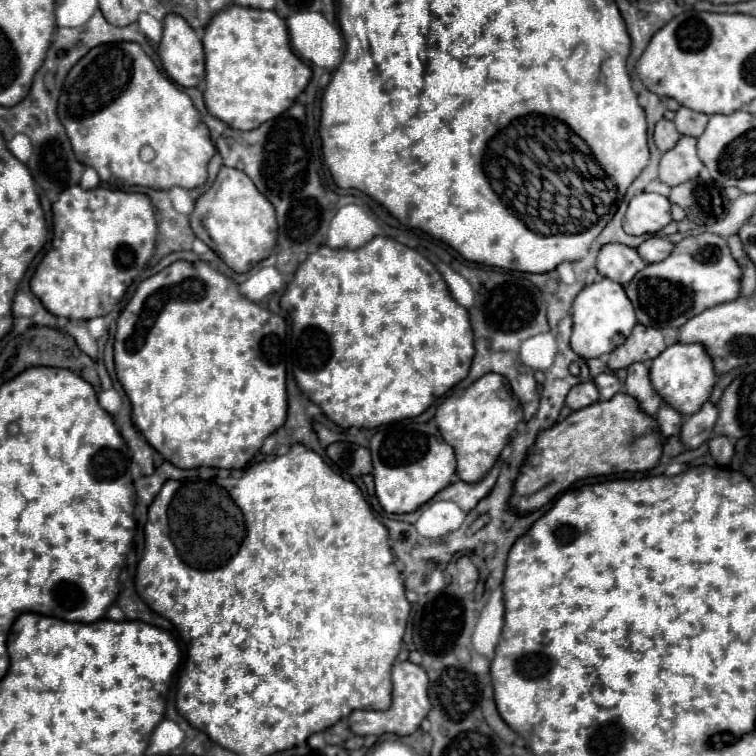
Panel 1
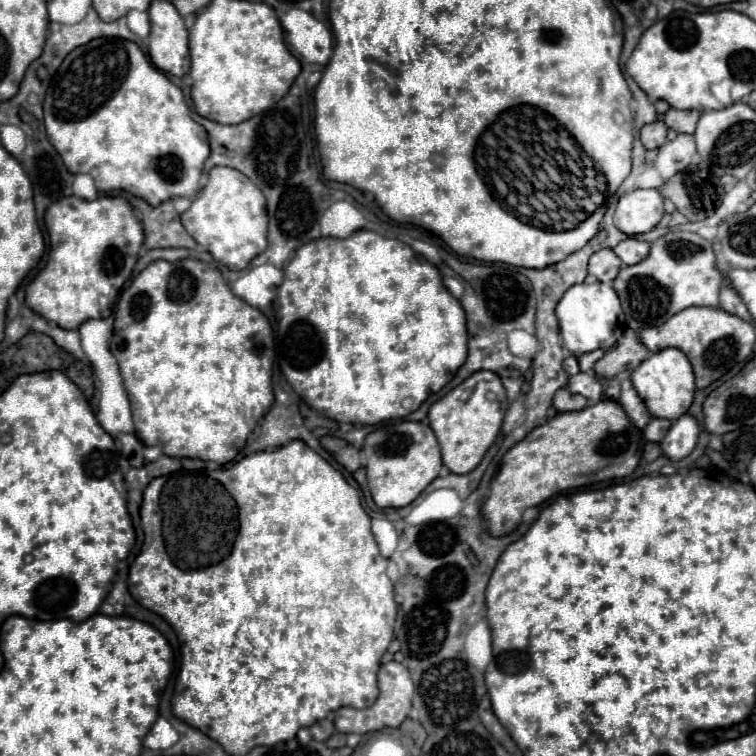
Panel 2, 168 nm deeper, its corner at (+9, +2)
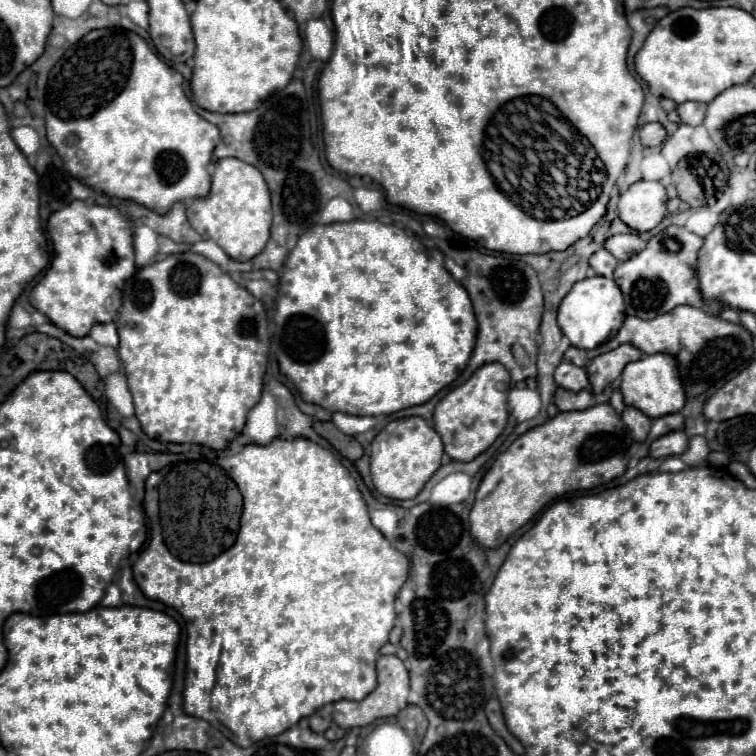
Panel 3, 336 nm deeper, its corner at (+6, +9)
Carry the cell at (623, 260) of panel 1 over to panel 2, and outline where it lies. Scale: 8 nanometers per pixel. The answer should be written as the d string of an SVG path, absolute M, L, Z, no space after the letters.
M601 249L591 255L589 259L589 275L593 275L597 281L611 283L621 269L621 259L611 249Z

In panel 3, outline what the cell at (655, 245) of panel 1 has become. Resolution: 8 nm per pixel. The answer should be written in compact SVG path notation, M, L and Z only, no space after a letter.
M630 232L630 234L618 234L618 236L612 236L606 240L606 248L608 252L612 252L618 260L628 260L632 258L636 252L642 252L646 248L646 242L636 234L636 232Z

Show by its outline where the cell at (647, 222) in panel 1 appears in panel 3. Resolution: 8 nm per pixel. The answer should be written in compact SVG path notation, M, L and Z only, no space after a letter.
M640 180L632 184L618 202L618 216L636 232L656 228L666 216L666 190L660 182Z

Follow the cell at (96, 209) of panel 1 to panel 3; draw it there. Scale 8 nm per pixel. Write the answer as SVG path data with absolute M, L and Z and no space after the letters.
M76 200L66 208L50 214L48 234L54 246L54 260L46 270L46 274L32 288L28 300L36 310L46 314L58 328L66 330L72 336L86 336L92 324L112 322L114 316L118 314L118 308L122 304L120 298L124 284L136 270L134 248L132 248L134 226L116 206L98 206L98 204L90 206L82 200Z

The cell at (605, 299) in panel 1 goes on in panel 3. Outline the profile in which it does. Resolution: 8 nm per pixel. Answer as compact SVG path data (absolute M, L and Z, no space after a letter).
M592 276L576 282L558 308L558 326L562 328L570 344L582 350L598 348L600 344L604 344L610 336L614 336L620 330L624 318L626 318L626 308L622 292L620 288L616 288L614 280L604 276Z

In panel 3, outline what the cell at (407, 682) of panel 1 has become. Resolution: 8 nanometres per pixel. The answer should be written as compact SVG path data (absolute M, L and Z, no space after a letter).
M380 656L378 664L378 686L372 694L368 694L360 702L350 702L350 700L340 700L334 704L332 718L340 728L354 728L354 726L366 726L372 724L376 718L388 718L396 716L400 710L408 706L408 692L410 692L410 676L404 666L404 662L398 656Z

